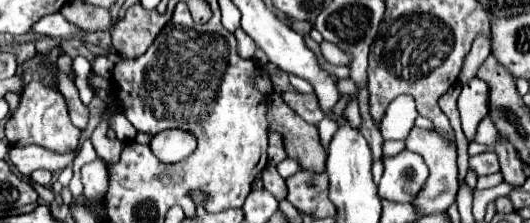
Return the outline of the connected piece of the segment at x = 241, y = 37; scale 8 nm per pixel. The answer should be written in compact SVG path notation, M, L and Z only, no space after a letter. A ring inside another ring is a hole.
M237 28L235 30L235 36L237 36L237 42L239 42L239 56L243 56L243 58L251 58L253 56L253 52L255 52L255 42L241 30L241 28Z

